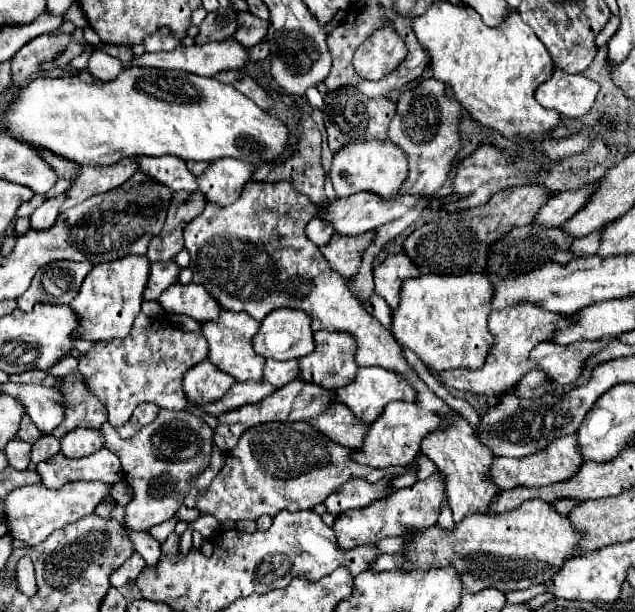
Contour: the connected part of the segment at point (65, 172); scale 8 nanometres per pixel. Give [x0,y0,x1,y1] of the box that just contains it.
[37,151,79,179]

